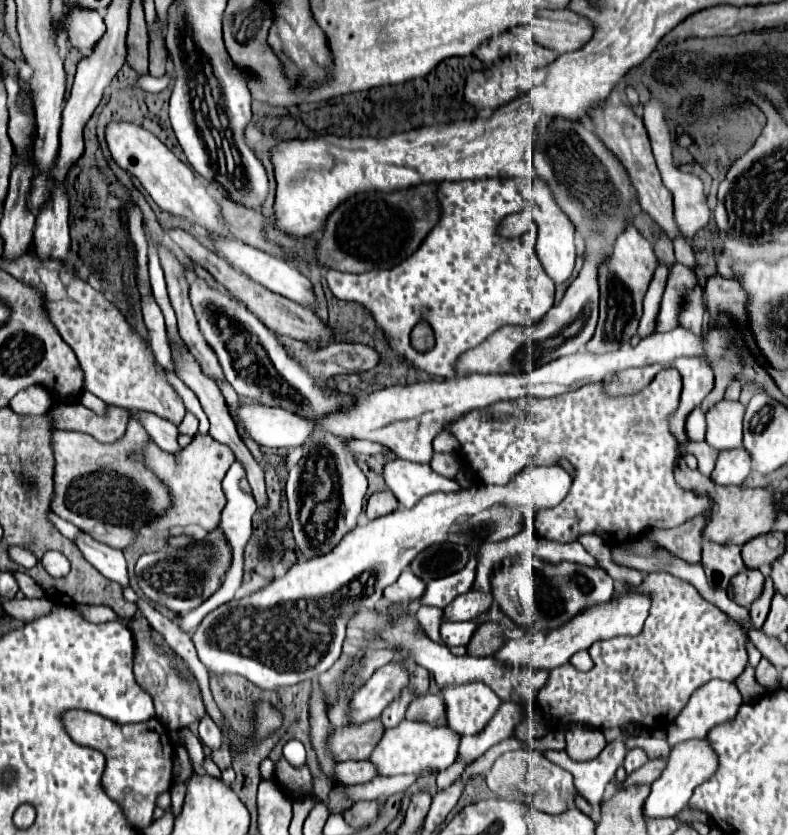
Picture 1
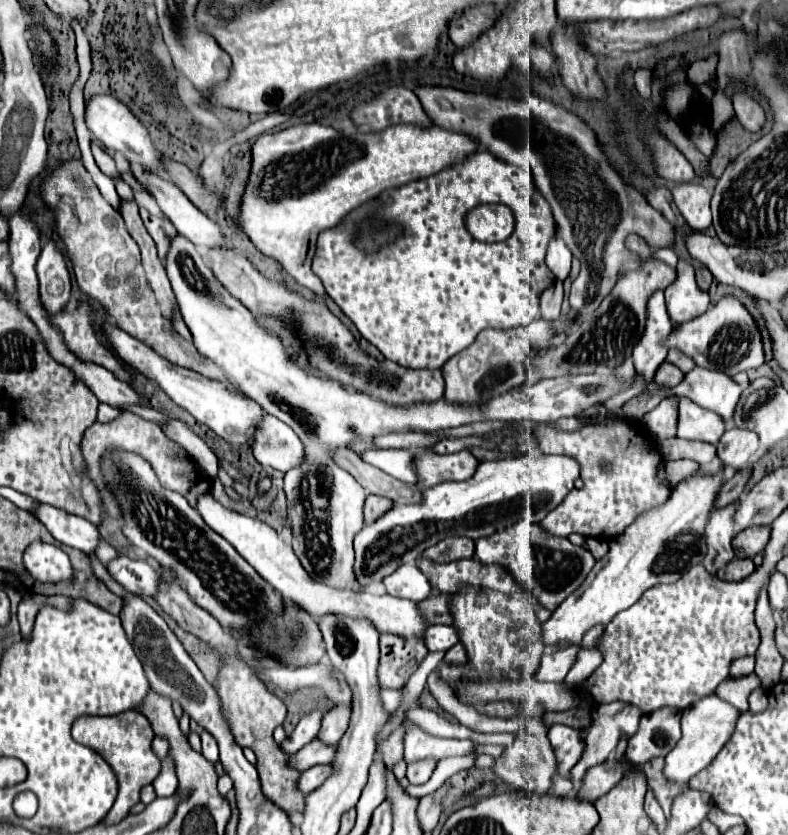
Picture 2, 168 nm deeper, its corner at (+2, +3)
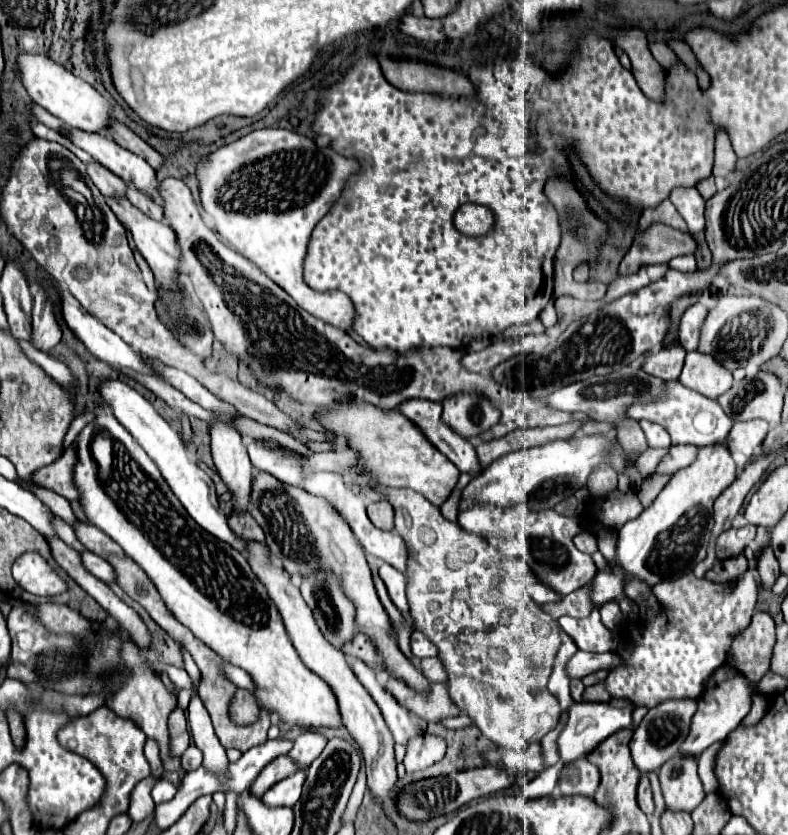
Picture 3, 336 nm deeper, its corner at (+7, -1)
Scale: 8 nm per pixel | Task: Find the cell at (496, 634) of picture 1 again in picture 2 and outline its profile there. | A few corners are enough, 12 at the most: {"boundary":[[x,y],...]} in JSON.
{"boundary":[[458,643],[446,651],[446,663],[466,665],[464,647]]}

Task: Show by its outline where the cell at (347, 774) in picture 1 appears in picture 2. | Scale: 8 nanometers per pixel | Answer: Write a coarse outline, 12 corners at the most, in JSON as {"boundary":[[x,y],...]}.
{"boundary":[[316,765],[302,773],[298,787],[312,793],[332,775],[330,765]]}

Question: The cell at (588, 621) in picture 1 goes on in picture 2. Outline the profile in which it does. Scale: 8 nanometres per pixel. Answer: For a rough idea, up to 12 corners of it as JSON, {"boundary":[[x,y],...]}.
{"boundary":[[678,483],[542,623],[544,647],[582,645],[646,589],[706,553],[720,485]]}

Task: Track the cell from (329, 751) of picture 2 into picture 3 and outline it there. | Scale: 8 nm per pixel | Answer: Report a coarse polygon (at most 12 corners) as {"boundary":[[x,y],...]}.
{"boundary":[[287,755],[275,757],[249,793],[261,797],[277,781],[297,771]]}

